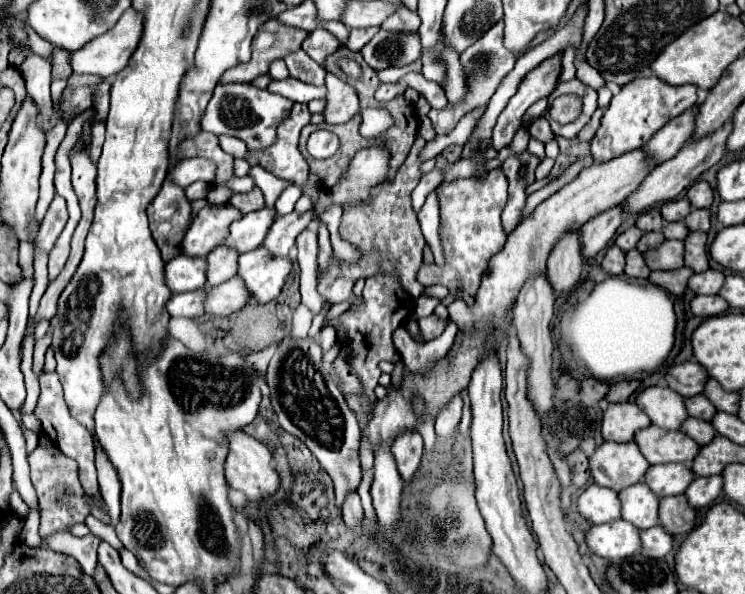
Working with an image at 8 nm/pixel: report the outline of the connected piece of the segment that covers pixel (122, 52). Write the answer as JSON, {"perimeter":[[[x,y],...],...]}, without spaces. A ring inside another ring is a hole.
{"perimeter":[[[126,9],[124,15],[120,17],[120,21],[114,25],[114,29],[110,29],[108,33],[96,37],[94,41],[90,41],[86,47],[70,53],[70,63],[72,63],[72,69],[74,73],[90,73],[90,75],[98,75],[98,77],[110,77],[110,75],[116,75],[120,73],[130,55],[134,53],[134,49],[138,47],[140,43],[140,37],[142,37],[142,17],[140,13],[136,13],[136,9]]]}

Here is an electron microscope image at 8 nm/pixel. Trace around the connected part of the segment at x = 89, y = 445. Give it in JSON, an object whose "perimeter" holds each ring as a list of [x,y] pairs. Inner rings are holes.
{"perimeter":[[[44,373],[40,375],[40,399],[38,399],[38,405],[36,405],[36,411],[34,415],[40,419],[42,423],[42,431],[56,443],[56,447],[70,459],[74,459],[76,463],[78,461],[86,461],[86,493],[96,497],[100,507],[106,511],[106,505],[104,505],[104,499],[100,497],[100,491],[98,491],[98,481],[96,481],[96,467],[94,467],[94,443],[92,443],[92,435],[70,415],[68,407],[66,407],[66,401],[64,401],[64,395],[62,395],[62,385],[56,377],[56,373]]]}

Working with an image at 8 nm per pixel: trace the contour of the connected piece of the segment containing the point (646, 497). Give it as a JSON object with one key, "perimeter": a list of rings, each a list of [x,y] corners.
{"perimeter":[[[646,483],[630,485],[618,493],[622,505],[622,519],[636,525],[638,529],[648,529],[658,525],[658,497],[648,489]]]}

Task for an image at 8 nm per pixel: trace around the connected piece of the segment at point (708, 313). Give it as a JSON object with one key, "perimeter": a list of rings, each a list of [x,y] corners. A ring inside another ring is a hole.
{"perimeter":[[[696,295],[690,301],[690,309],[698,317],[714,317],[728,309],[728,303],[720,295]]]}

